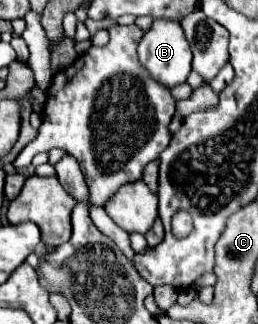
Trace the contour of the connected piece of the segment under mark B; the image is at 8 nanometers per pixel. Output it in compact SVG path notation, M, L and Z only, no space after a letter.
M157 19L153 21L151 29L145 33L137 47L137 53L141 65L165 87L175 87L187 81L187 75L191 71L191 47L185 39L185 33L181 29L181 21L171 19Z

